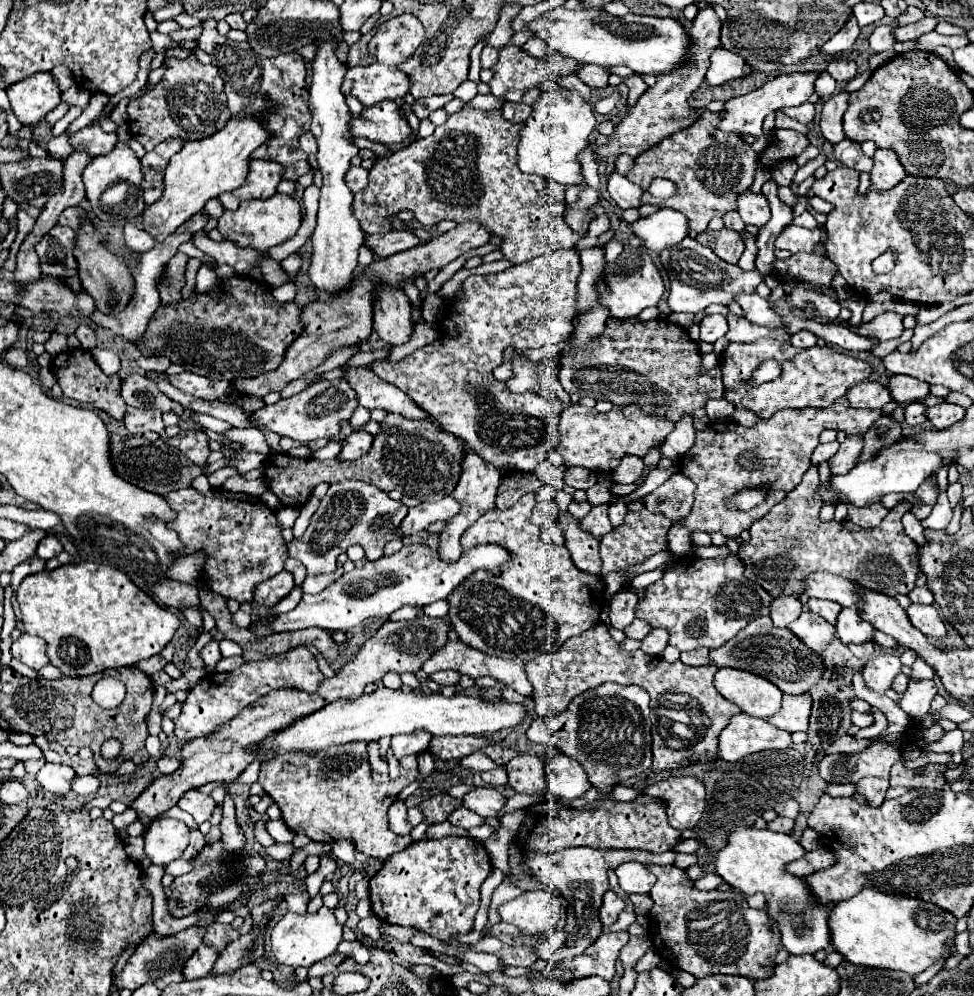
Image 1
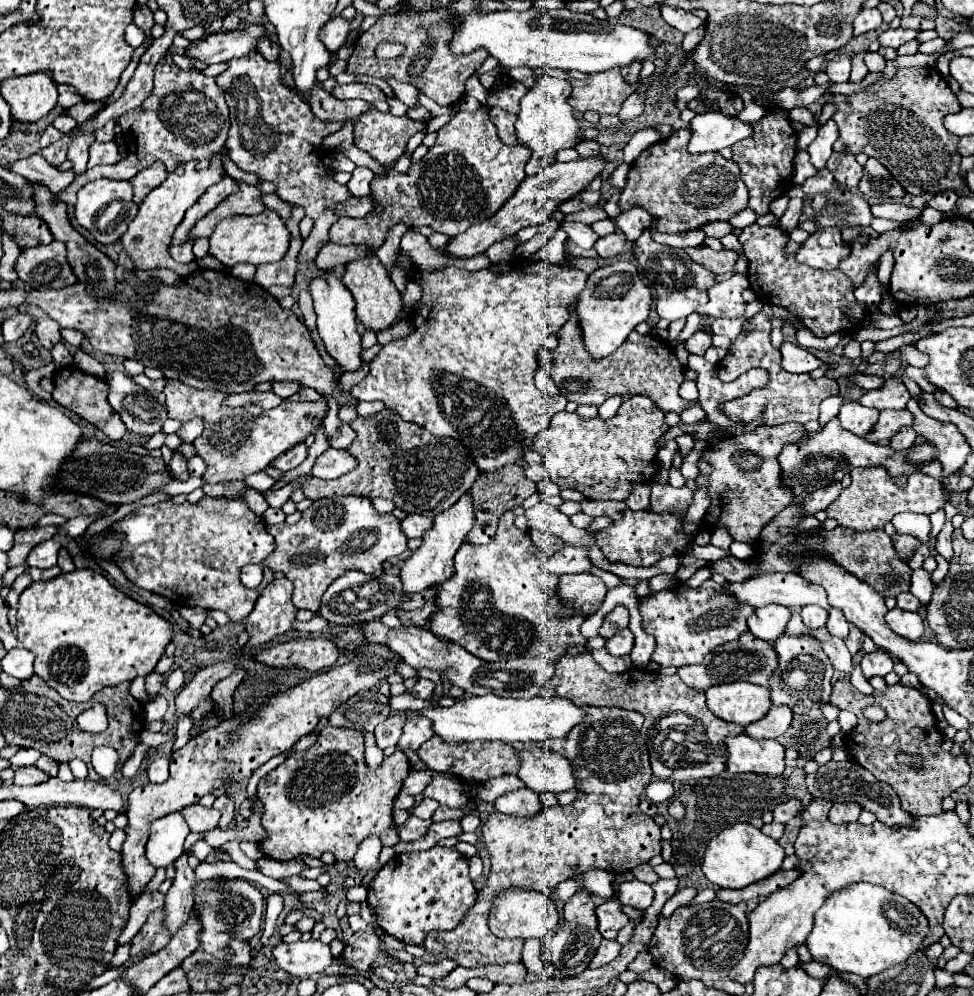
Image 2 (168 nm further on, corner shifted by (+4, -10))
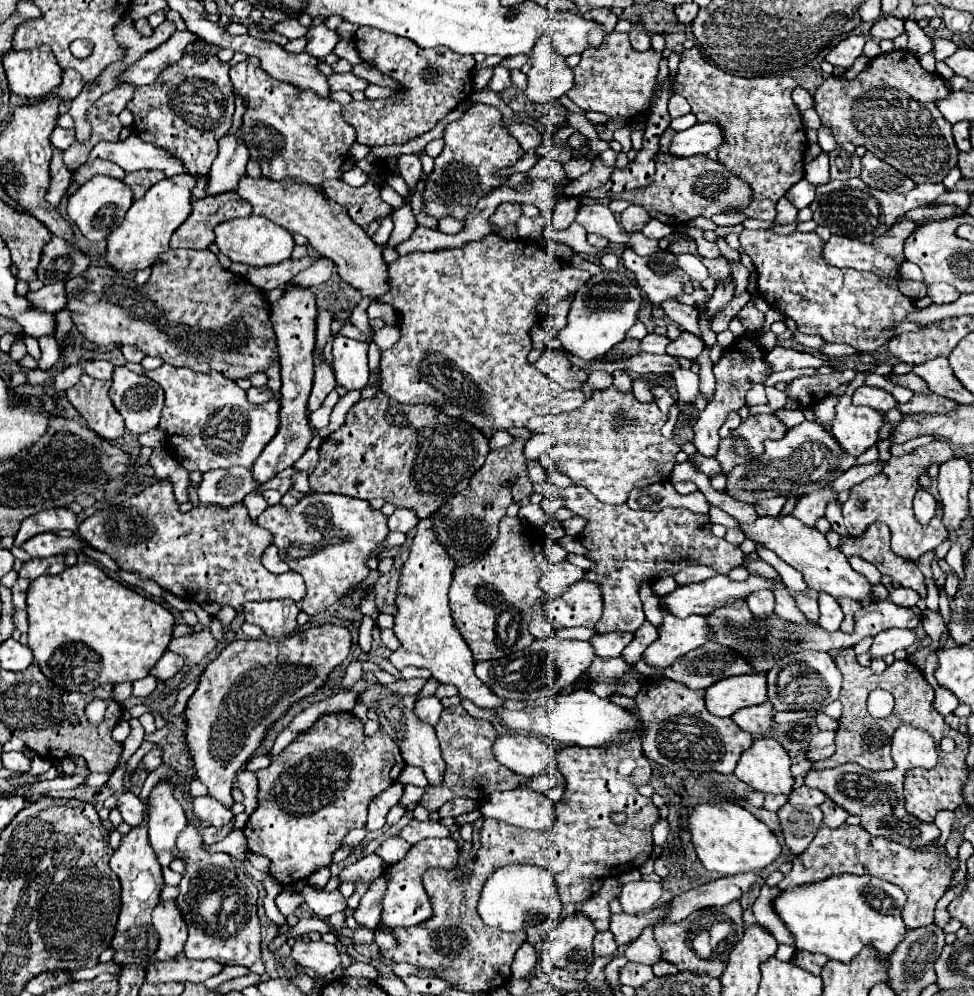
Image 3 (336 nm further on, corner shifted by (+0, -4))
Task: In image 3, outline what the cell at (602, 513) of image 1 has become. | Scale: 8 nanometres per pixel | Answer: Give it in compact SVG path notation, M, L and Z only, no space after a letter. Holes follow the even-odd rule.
M564 559L556 565L548 565L548 569L544 571L544 575L540 579L540 587L546 595L546 599L552 601L560 593L564 593L574 581L580 581L582 577L584 577L584 571L576 565L572 565L568 559Z

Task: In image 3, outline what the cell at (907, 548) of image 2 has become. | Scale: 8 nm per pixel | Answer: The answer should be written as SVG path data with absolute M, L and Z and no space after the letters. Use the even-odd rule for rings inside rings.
M934 439L932 443L918 447L918 449L914 449L908 455L890 457L890 461L884 465L884 469L878 475L868 477L866 481L854 485L850 489L848 501L840 505L842 513L844 513L844 523L848 527L848 533L850 535L860 535L862 529L866 531L866 527L870 523L882 521L882 523L890 525L890 531L892 531L892 551L896 555L914 561L922 553L926 553L930 549L936 549L946 539L946 537L940 535L944 531L944 527L920 525L916 521L916 517L914 517L912 499L914 499L914 493L918 489L918 479L920 479L922 471L926 471L930 463L948 461L950 457L954 457L954 453L952 453L950 445L946 441L942 441L942 439ZM920 541L922 541L922 547L916 547L916 545L920 545Z

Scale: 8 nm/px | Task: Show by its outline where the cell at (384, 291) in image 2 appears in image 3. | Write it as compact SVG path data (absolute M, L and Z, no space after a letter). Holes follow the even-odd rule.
M244 177L238 183L238 195L246 199L256 215L262 215L290 233L300 233L308 239L308 243L322 255L328 257L336 263L338 275L342 281L350 283L354 289L360 291L362 297L370 299L380 299L382 295L388 293L390 283L388 283L388 265L382 257L382 245L376 245L366 231L356 225L346 209L334 201L330 201L322 191L298 183L294 179L282 179L282 181L272 181L266 177L252 179Z

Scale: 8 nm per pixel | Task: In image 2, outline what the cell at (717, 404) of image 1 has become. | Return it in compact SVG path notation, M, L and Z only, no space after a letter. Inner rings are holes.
M692 401L692 405L688 405L682 413L680 413L680 419L684 423L698 423L702 419L706 419L706 413L702 411L700 405L696 405L696 401Z

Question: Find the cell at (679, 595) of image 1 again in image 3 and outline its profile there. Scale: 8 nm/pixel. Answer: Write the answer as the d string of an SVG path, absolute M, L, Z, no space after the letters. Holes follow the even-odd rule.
M662 611L662 625L658 627L658 639L644 651L644 659L654 667L668 667L688 651L702 647L712 639L712 627L706 615L690 615L686 619L678 619L672 613Z

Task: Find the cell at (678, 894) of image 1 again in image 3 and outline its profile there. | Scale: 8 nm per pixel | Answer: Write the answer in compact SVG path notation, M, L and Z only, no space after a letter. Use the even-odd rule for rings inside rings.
M738 901L724 905L722 909L702 909L702 913L690 913L690 917L686 917L686 921L680 921L678 925L656 925L654 929L654 937L662 949L664 961L674 963L680 971L692 971L708 977L722 975L730 949L734 949L734 945L742 939L742 933L744 921Z

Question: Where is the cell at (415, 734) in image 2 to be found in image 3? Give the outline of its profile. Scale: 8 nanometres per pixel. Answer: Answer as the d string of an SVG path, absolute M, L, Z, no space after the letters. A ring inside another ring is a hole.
M428 697L428 699L420 699L420 701L416 701L414 713L416 713L416 717L418 717L422 723L438 725L442 709L444 709L444 707L442 707L442 703L440 703L438 697Z

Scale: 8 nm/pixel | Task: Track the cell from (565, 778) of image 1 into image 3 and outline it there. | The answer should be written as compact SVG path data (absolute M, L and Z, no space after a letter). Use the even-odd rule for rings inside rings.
M498 735L494 743L494 757L522 777L536 777L556 761L554 749L530 735Z

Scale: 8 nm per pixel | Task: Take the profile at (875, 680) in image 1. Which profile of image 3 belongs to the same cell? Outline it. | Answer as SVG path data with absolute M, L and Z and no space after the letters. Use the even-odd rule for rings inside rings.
M888 629L874 637L874 643L870 647L872 659L884 659L886 655L898 651L900 647L910 647L914 643L914 631L910 629Z

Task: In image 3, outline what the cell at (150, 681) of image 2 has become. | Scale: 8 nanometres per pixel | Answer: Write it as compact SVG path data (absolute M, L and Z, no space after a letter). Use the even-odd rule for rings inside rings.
M148 675L142 681L134 681L134 697L148 697L156 687L158 687L158 677L156 675Z

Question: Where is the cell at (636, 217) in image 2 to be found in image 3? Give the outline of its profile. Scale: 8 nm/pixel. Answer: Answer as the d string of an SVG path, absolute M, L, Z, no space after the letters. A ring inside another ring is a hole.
M652 217L652 219L646 221L646 223L642 225L642 229L636 231L636 233L642 233L642 235L648 237L648 239L662 239L662 237L666 237L666 235L672 233L672 227Z

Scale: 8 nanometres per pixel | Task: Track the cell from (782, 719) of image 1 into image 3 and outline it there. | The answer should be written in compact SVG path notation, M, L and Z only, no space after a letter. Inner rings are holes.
M766 701L762 705L754 705L754 707L746 707L740 709L738 713L732 715L732 719L736 721L736 725L752 735L764 735L770 725L774 723L774 707Z

